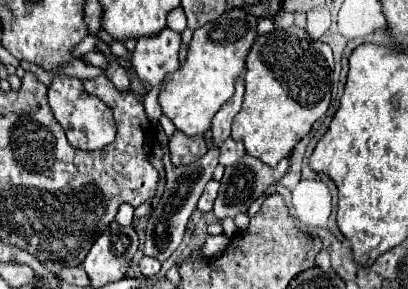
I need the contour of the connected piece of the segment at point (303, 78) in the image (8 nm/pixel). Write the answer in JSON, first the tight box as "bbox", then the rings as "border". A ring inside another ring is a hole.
{"bbox":[232,26,334,166],"border":[[[290,26],[288,30],[272,30],[268,34],[260,34],[250,48],[246,58],[246,94],[242,102],[242,110],[234,118],[232,136],[234,140],[244,142],[246,152],[250,156],[260,158],[264,164],[274,166],[282,158],[292,154],[296,142],[300,142],[312,128],[312,124],[328,110],[332,98],[332,72],[334,72],[334,58],[328,44],[314,40],[308,36],[306,30],[298,26]]]}

